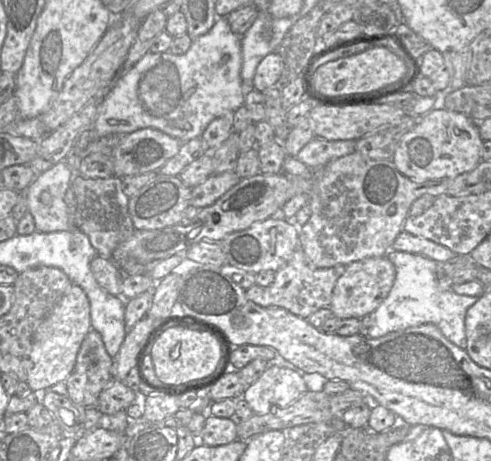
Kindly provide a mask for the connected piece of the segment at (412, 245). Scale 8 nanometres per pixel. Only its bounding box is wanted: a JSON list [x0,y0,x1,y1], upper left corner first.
[391,231,456,263]

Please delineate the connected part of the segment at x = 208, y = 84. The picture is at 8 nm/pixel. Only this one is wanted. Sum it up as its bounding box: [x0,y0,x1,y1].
[93,17,243,142]

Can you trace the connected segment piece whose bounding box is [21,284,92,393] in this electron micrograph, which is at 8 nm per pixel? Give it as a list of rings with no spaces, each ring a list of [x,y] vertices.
[[[73,284],[36,329],[29,356],[21,358],[27,371],[26,383],[33,392],[45,393],[46,388],[66,381],[74,369],[81,344],[91,329],[89,299],[81,287]]]

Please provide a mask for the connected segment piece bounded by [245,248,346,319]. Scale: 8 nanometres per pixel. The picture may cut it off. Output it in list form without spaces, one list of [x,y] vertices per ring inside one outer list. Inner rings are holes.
[[[301,248],[292,258],[275,272],[273,283],[267,287],[254,284],[246,290],[246,297],[262,307],[280,307],[292,314],[307,319],[321,308],[329,308],[332,292],[337,280],[345,272],[346,266],[336,265],[330,268],[317,268],[308,260]]]

